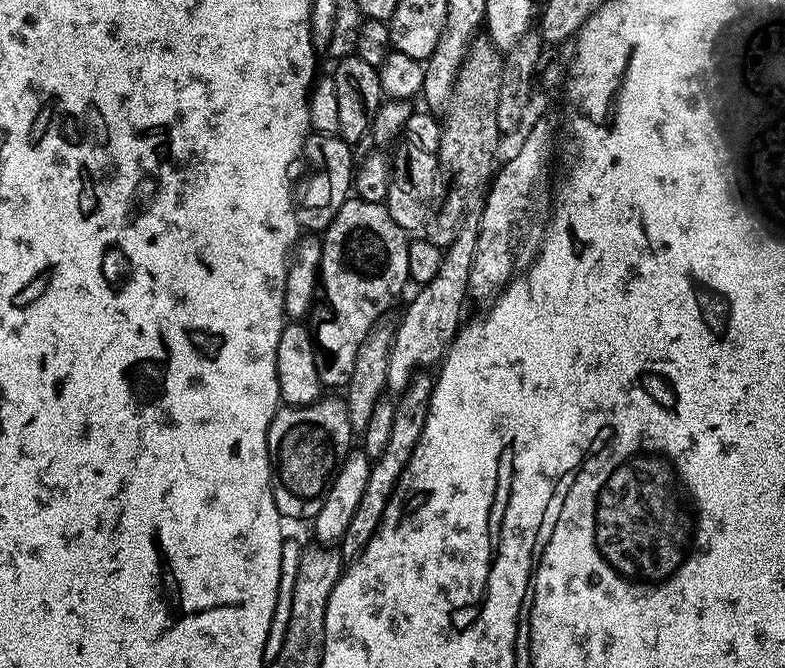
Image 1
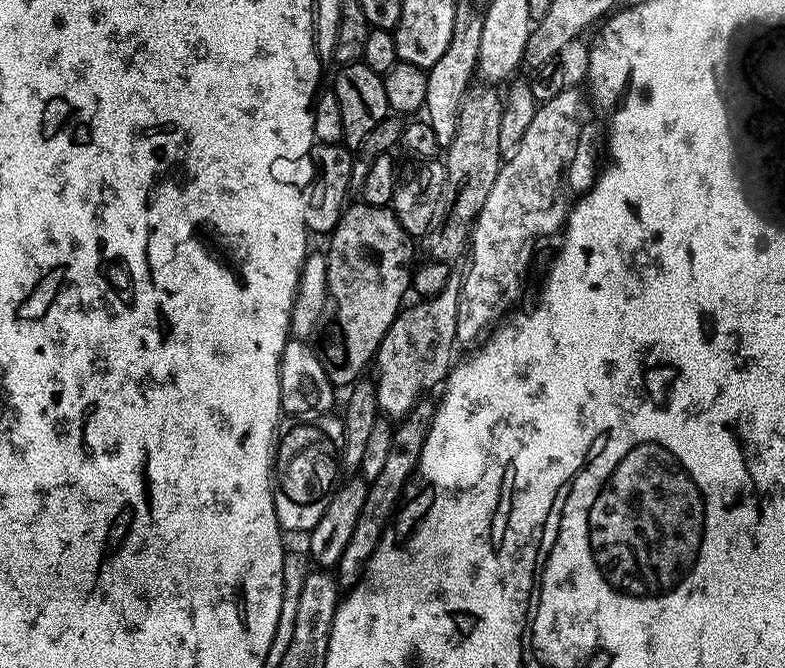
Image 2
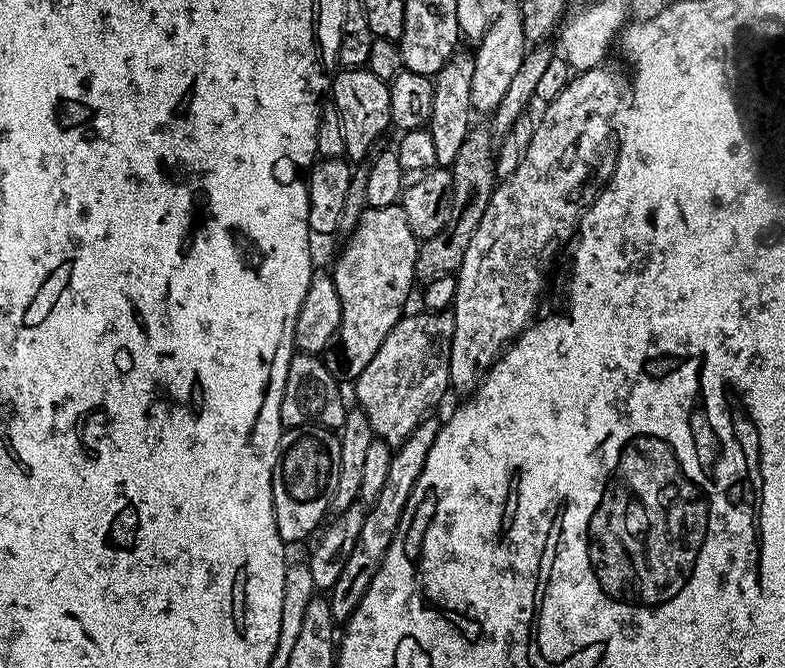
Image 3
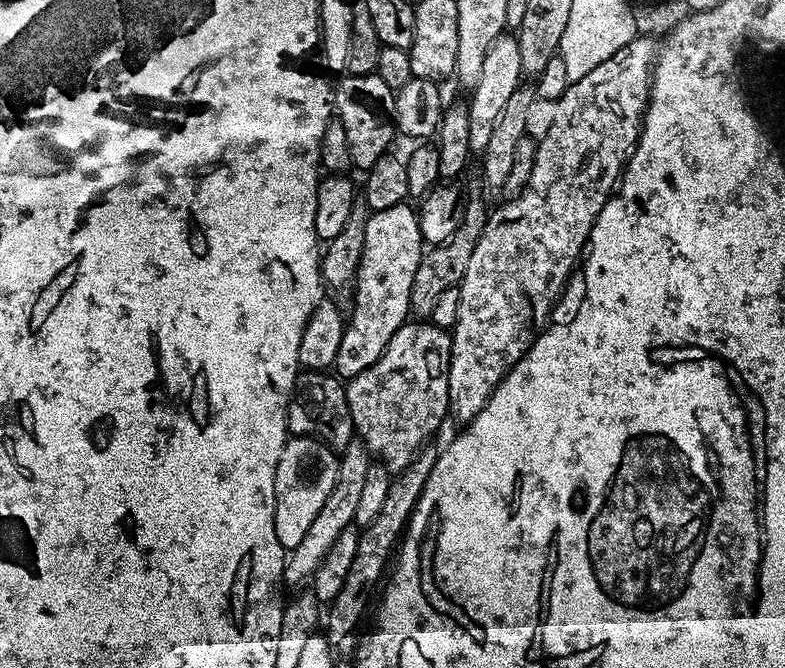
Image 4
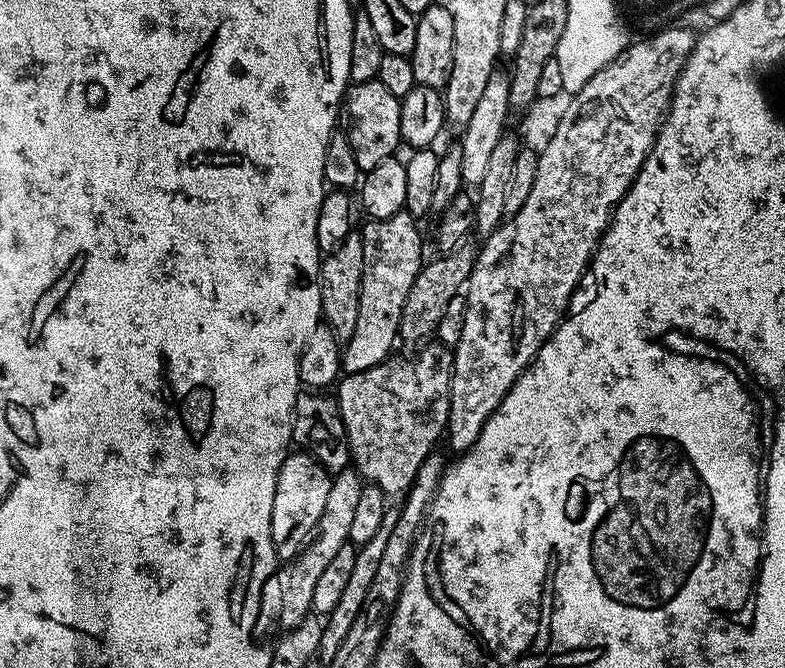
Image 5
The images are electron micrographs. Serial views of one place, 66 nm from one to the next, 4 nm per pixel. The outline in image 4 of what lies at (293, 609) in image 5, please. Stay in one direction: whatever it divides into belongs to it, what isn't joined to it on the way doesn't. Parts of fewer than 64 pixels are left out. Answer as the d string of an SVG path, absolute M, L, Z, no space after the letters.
M354 438L351 440L343 452L339 453L338 474L336 475L334 487L326 498L326 503L322 505L322 510L318 510L318 518L314 518L310 530L306 530L302 542L298 542L298 546L287 553L282 577L285 585L287 583L300 584L303 580L304 583L311 581L313 574L315 574L322 562L322 558L326 558L330 546L334 546L334 542L338 542L338 534L342 534L342 530L353 527L353 520L357 513L358 501L362 495L361 489L364 489L369 463L370 453L360 443L359 439Z

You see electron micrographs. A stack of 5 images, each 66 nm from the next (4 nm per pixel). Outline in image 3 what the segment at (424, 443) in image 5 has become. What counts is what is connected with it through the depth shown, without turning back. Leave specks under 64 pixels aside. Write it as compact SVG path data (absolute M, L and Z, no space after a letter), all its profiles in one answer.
M420 310L417 316L405 314L401 316L394 327L390 330L390 334L386 334L386 342L382 342L382 346L378 346L378 354L374 354L374 358L370 358L370 362L366 365L366 370L362 370L362 374L354 382L356 388L355 403L361 410L370 418L370 426L375 439L384 440L385 443L391 446L399 446L402 442L406 442L406 438L410 438L412 431L422 423L423 420L429 419L432 407L439 402L444 396L444 391L449 391L448 375L450 374L450 346L454 342L454 318L451 311L445 310L442 312L430 312Z

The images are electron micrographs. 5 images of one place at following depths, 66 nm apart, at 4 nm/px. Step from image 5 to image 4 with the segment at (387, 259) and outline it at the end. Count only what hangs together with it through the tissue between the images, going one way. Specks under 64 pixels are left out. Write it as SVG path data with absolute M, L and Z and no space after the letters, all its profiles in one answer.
M405 202L390 206L390 210L372 212L366 222L366 240L350 305L352 317L351 314L347 317L342 346L338 346L334 365L335 375L345 381L353 380L362 370L374 366L390 338L394 338L396 331L409 319L410 286L414 286L414 270L418 270L418 262L426 251L417 209L410 205Z

